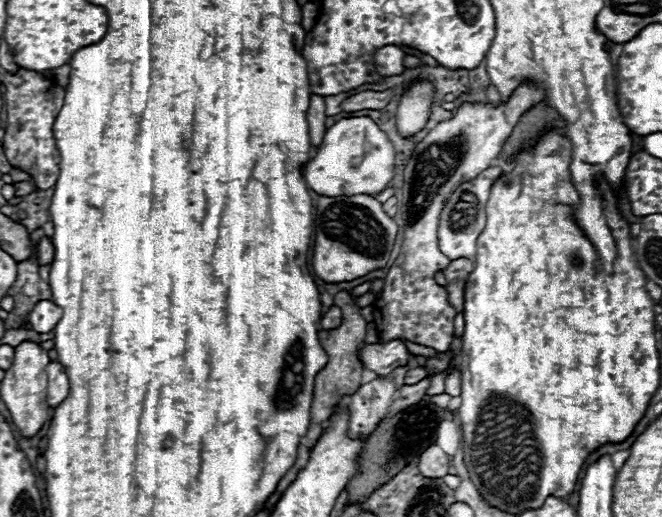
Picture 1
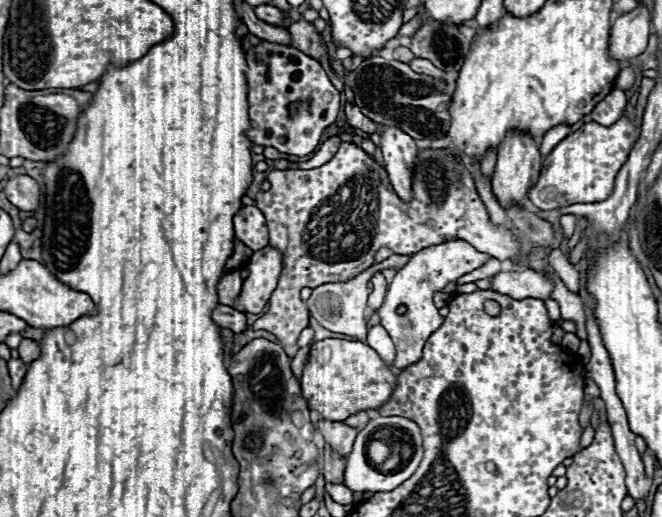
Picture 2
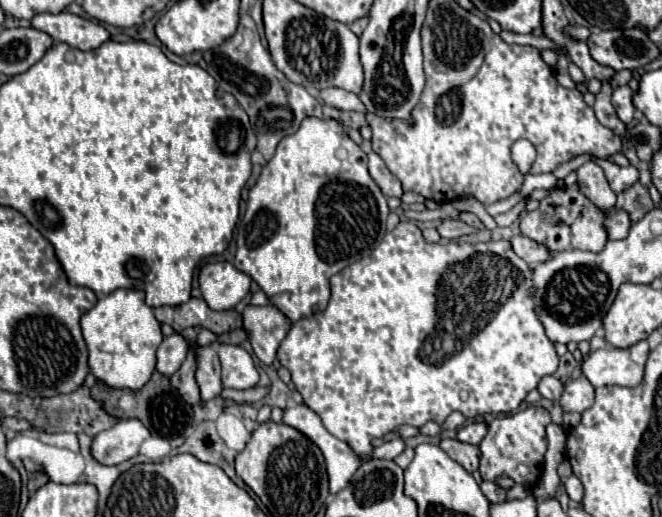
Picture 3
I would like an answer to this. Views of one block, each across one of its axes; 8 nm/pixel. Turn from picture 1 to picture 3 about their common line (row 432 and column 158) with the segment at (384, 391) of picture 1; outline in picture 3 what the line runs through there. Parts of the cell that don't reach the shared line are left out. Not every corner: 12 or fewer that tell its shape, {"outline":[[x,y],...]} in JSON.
{"outline":[[166,336],[158,348],[156,370],[172,376],[182,366],[190,342]]}

